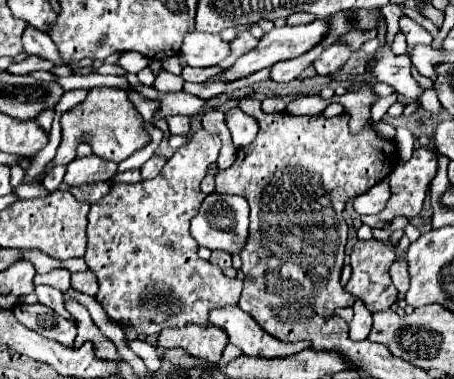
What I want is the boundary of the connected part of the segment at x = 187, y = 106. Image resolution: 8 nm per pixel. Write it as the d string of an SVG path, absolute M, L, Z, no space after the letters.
M140 87L140 93L148 99L158 99L160 101L160 111L154 115L154 119L162 119L168 115L188 115L192 117L194 113L204 111L206 101L198 99L188 93L160 93L154 87Z

